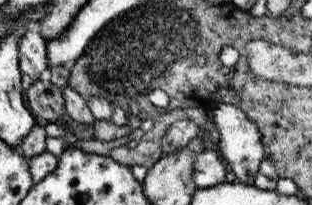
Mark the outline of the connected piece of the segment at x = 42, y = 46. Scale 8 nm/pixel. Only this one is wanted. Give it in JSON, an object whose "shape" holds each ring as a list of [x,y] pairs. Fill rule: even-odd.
{"shape":[[[27,30],[19,41],[18,65],[26,90],[34,81],[39,81],[43,70],[48,68],[47,42],[38,30]]]}

